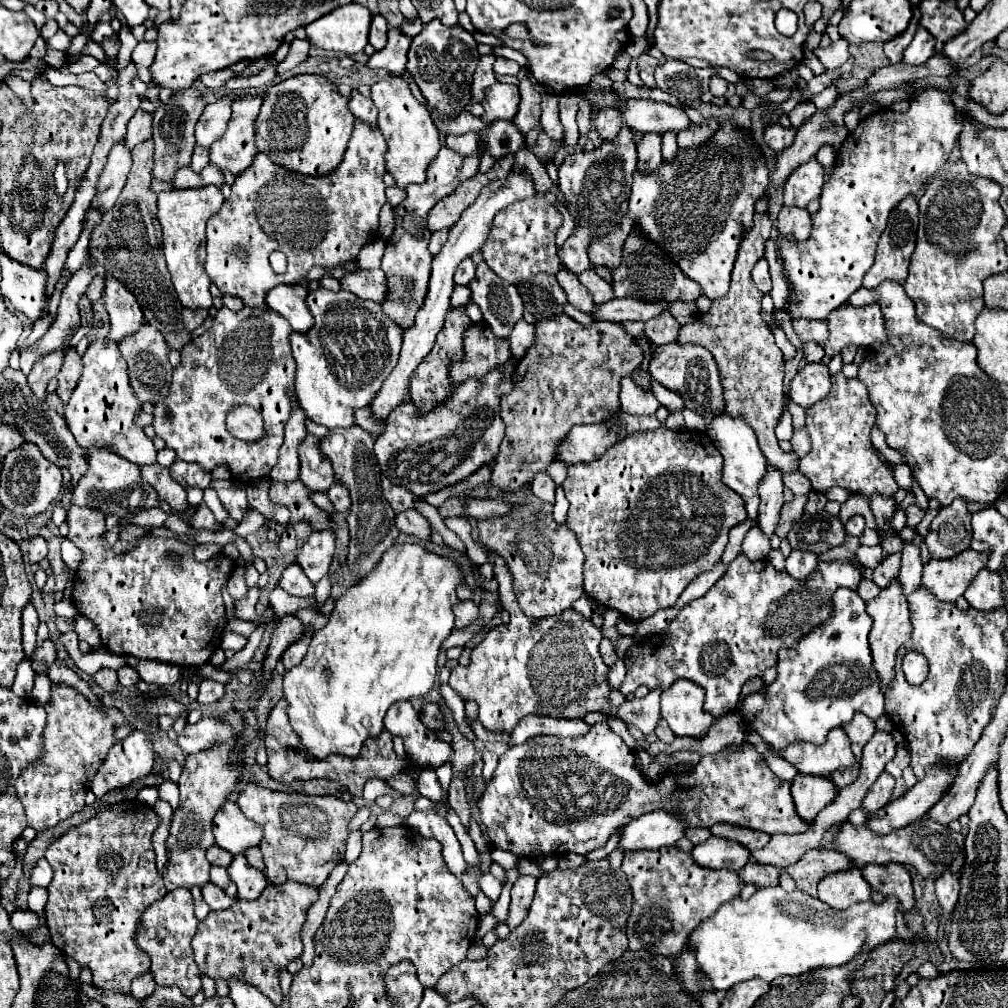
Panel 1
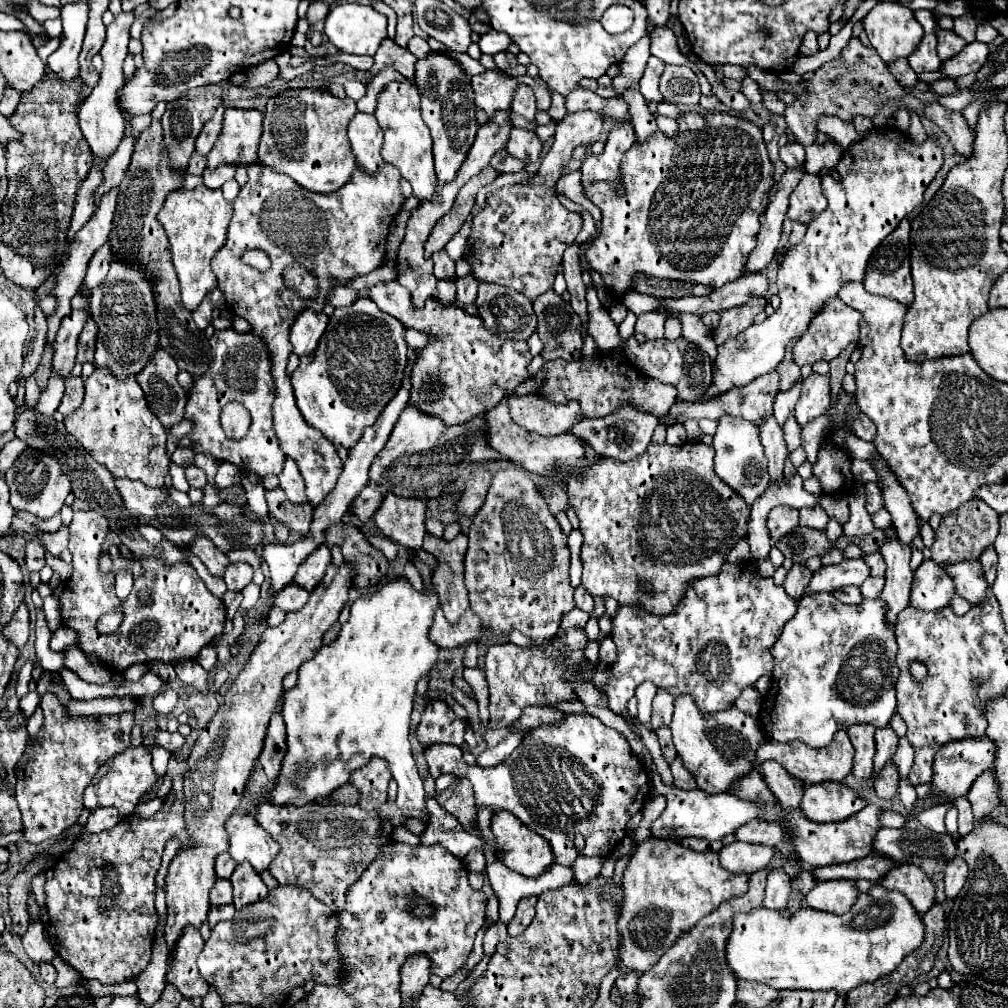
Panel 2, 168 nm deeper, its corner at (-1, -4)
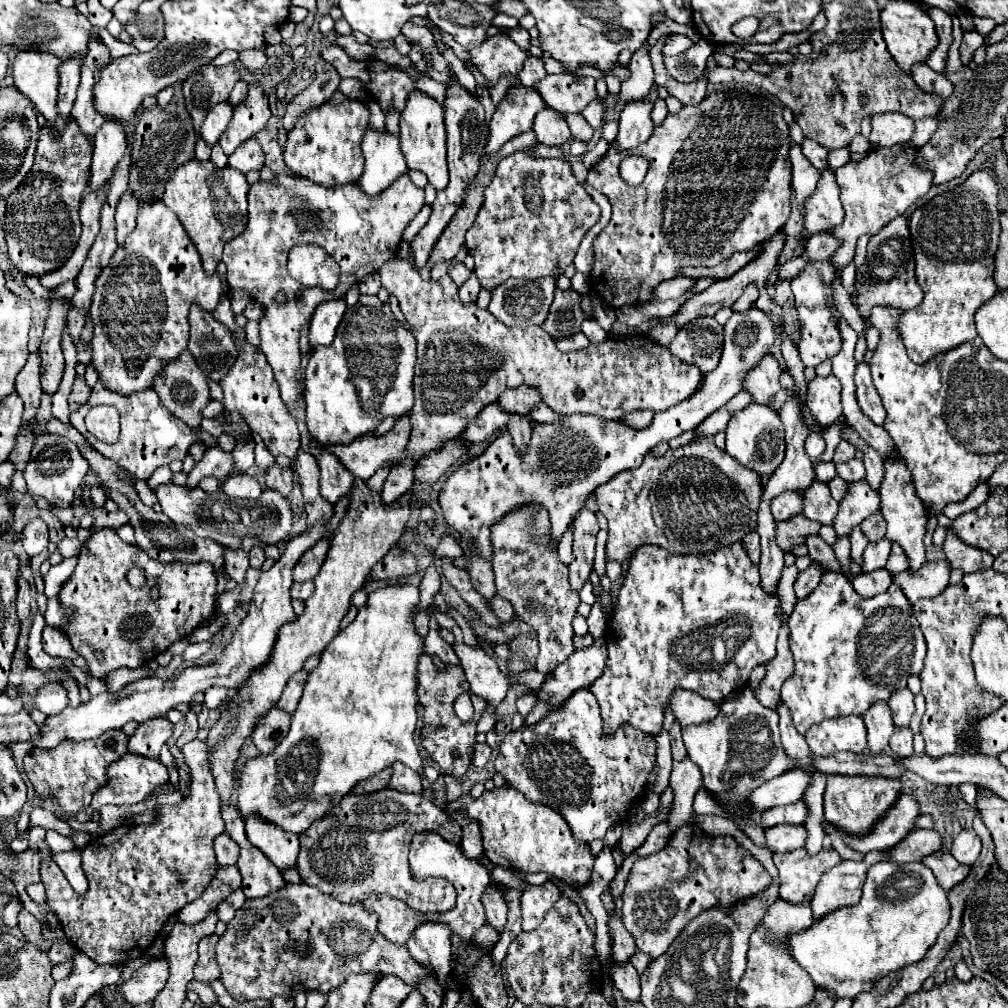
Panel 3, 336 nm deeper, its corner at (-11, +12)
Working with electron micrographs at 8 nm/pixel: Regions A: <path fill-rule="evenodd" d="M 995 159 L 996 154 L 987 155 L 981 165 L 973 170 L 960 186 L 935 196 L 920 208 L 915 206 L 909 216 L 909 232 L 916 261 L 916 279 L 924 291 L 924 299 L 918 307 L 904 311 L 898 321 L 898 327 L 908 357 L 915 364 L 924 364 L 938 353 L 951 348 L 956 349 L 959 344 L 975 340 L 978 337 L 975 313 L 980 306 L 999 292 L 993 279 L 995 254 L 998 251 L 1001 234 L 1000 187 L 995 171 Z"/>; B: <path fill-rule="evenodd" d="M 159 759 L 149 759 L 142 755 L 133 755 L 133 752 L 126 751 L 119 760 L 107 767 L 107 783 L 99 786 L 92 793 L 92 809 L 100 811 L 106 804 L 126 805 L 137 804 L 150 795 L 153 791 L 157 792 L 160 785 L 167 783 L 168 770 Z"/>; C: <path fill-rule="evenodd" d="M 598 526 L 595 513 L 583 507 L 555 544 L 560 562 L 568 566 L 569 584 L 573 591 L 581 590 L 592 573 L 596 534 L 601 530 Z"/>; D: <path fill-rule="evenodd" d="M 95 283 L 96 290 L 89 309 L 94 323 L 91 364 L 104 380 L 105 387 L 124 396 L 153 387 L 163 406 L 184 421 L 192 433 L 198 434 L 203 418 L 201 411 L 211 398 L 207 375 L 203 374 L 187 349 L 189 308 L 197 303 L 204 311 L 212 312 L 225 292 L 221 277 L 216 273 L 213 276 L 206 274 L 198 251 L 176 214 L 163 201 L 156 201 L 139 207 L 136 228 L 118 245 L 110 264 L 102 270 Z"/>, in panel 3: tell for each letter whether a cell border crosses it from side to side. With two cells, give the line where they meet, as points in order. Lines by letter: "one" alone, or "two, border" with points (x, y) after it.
A: one
B: one
C: two, border (573, 522), (571, 560), (568, 566)
D: two, border (186, 349), (167, 362), (155, 374), (152, 381), (153, 386)

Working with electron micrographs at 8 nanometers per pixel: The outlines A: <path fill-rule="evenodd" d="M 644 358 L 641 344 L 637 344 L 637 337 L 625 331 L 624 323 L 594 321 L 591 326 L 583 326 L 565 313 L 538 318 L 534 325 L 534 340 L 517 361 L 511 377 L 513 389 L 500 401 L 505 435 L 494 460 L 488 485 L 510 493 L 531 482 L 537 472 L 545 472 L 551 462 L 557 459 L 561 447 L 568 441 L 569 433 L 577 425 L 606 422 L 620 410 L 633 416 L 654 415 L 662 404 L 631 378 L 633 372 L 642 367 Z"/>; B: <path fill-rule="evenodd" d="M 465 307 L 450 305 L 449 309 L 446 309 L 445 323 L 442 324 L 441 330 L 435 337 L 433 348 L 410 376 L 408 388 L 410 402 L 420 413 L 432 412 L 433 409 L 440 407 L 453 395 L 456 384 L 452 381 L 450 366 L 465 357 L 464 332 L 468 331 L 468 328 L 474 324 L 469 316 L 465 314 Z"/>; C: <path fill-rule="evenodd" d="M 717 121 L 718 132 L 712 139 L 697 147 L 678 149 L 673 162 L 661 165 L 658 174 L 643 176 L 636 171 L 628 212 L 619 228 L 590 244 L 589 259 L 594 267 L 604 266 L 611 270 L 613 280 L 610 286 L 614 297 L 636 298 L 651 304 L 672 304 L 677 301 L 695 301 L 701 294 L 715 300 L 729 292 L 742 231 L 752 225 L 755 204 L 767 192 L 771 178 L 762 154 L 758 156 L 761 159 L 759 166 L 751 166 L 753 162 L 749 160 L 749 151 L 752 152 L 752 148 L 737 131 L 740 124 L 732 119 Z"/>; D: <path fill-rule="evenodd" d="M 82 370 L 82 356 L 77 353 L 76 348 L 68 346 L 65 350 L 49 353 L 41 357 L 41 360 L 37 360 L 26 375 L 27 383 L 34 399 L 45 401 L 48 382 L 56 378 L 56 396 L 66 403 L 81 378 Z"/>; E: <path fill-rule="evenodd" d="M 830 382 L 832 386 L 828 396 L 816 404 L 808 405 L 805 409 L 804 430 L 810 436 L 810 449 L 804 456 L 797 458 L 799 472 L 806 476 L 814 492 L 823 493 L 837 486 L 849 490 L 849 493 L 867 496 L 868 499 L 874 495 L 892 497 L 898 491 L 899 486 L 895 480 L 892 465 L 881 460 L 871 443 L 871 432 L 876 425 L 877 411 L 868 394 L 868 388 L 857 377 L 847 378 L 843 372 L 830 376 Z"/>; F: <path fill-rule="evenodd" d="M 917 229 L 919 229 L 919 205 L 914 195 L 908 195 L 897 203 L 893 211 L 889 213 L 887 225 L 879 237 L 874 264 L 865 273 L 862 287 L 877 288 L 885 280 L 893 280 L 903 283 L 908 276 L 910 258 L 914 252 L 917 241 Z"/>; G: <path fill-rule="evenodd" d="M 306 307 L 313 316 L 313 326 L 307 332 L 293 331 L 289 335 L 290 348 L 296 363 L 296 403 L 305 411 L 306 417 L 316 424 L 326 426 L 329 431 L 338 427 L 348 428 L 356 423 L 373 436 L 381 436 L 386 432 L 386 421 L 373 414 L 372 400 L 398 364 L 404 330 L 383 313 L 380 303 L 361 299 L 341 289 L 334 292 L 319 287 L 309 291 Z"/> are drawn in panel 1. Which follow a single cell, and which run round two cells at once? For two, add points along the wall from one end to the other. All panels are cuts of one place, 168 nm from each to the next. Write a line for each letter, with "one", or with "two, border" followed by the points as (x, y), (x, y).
A: two, border (630, 376), (626, 376), (620, 382), (618, 390), (620, 409)
B: one
C: two, border (609, 268), (619, 265), (624, 240), (636, 225), (688, 277), (698, 284), (702, 293)
D: two, border (65, 350), (60, 369), (55, 374), (56, 377)
E: one
F: one
G: two, border (371, 403), (358, 407), (353, 412), (353, 419), (356, 422)

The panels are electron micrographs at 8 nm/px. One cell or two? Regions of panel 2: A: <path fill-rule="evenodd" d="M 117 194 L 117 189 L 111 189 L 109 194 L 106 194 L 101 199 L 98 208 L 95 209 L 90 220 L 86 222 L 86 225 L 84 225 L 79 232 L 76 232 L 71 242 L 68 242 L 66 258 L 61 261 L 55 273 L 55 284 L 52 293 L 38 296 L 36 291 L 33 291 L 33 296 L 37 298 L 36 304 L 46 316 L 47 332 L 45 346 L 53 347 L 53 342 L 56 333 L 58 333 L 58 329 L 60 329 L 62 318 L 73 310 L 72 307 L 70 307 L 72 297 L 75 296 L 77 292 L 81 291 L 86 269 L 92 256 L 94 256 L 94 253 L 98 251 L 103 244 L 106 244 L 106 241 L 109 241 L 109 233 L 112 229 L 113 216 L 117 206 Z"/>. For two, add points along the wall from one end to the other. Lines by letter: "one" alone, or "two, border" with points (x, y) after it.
A: two, border (51, 293), (56, 303), (53, 311), (46, 316)

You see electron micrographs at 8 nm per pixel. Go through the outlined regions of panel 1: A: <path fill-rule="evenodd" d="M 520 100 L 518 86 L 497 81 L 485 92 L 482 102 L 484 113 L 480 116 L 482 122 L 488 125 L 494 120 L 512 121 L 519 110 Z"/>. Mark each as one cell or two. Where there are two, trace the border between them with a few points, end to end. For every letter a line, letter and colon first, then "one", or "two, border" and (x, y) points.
A: one

